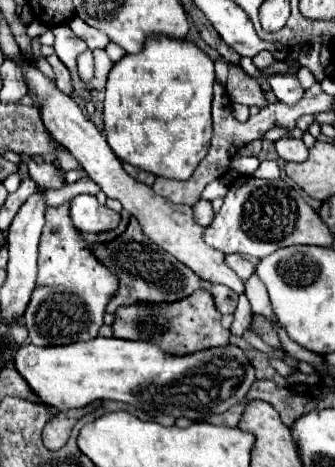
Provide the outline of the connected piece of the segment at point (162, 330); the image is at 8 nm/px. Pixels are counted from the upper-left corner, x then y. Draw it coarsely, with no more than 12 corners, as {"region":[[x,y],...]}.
{"region":[[214,296],[120,306],[112,334],[168,354],[228,344]]}

